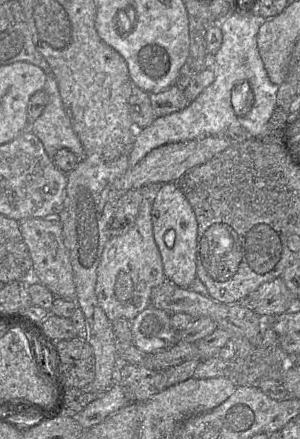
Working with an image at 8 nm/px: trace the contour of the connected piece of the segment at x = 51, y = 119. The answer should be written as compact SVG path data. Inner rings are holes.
M52 71L46 75L43 91L48 95L48 103L27 130L39 138L52 160L61 148L69 149L78 159L84 158L85 149L72 128Z

